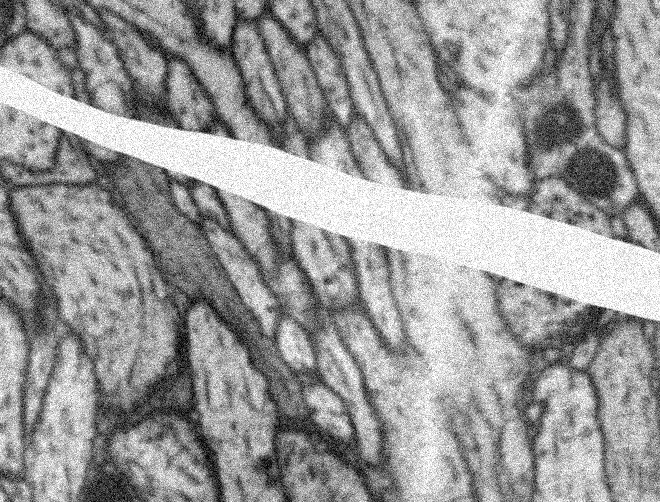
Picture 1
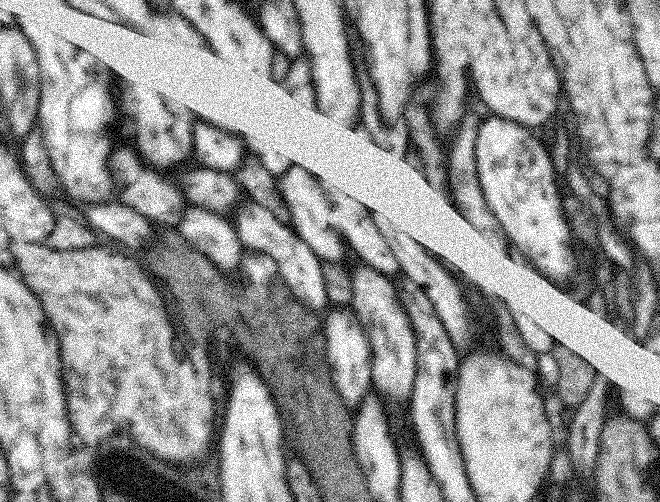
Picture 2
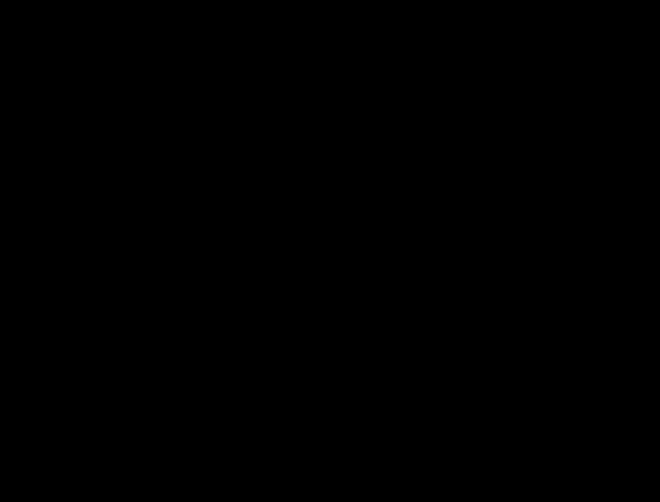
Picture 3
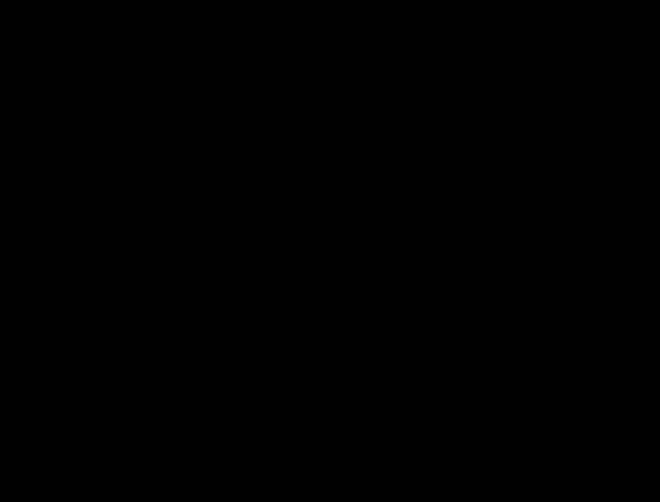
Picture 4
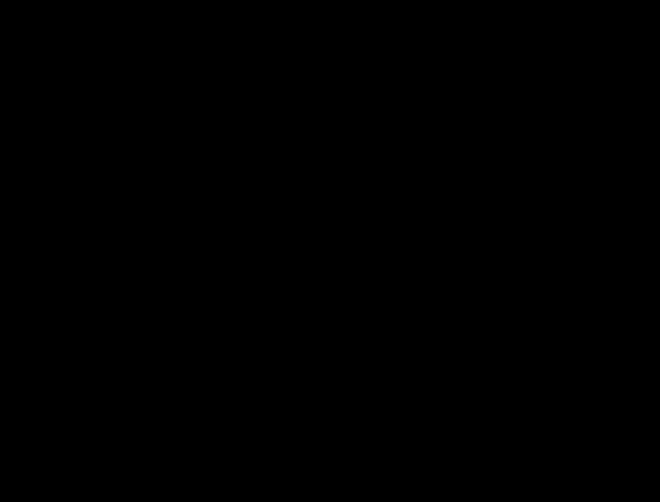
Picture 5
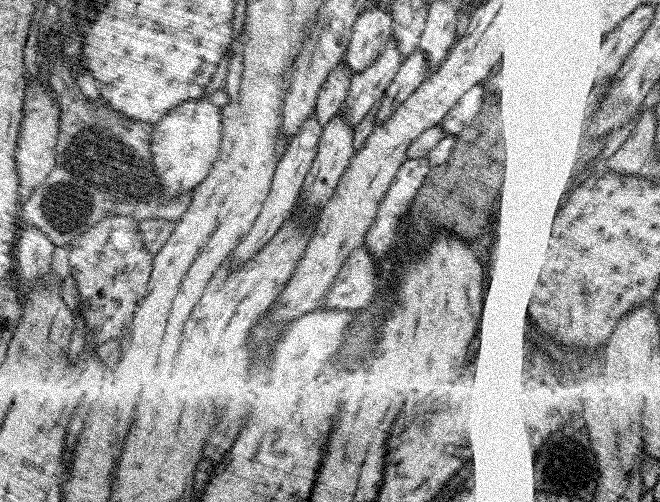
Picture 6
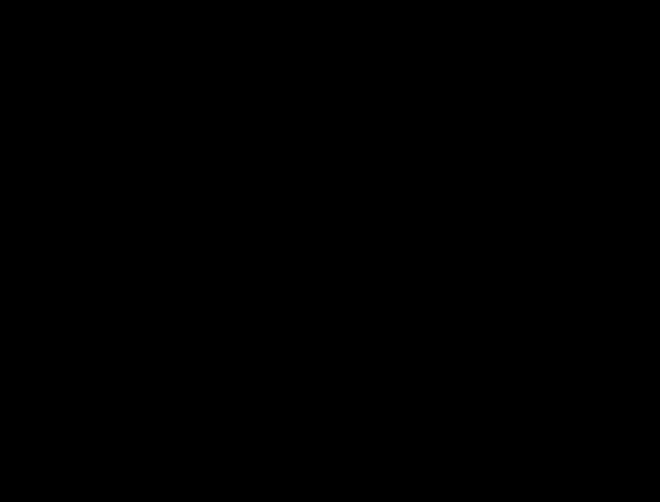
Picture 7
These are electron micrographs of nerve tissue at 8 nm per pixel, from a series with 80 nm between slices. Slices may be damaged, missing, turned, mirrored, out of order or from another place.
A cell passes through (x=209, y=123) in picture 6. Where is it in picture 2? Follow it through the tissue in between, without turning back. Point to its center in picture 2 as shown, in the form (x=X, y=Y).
(x=519, y=180)

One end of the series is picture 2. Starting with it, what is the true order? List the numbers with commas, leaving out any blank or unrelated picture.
2, 1, 6

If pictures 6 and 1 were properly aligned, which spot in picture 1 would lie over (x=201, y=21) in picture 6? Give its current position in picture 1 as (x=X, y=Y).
(x=447, y=0)

